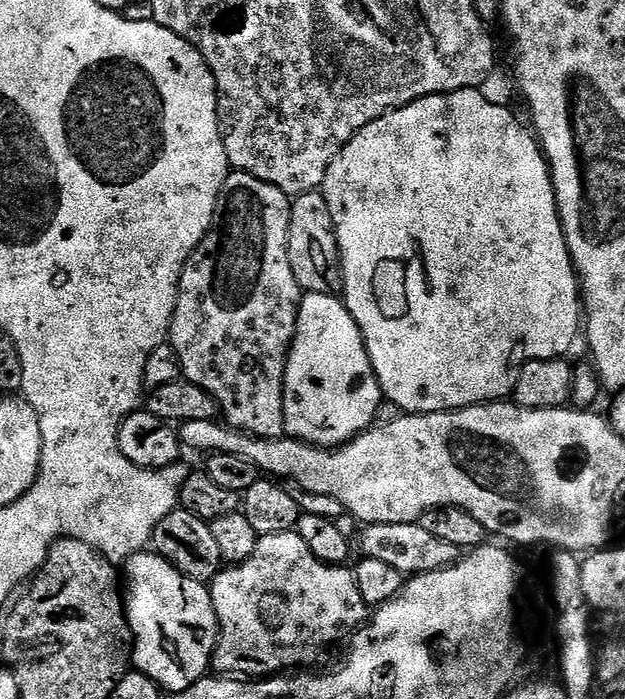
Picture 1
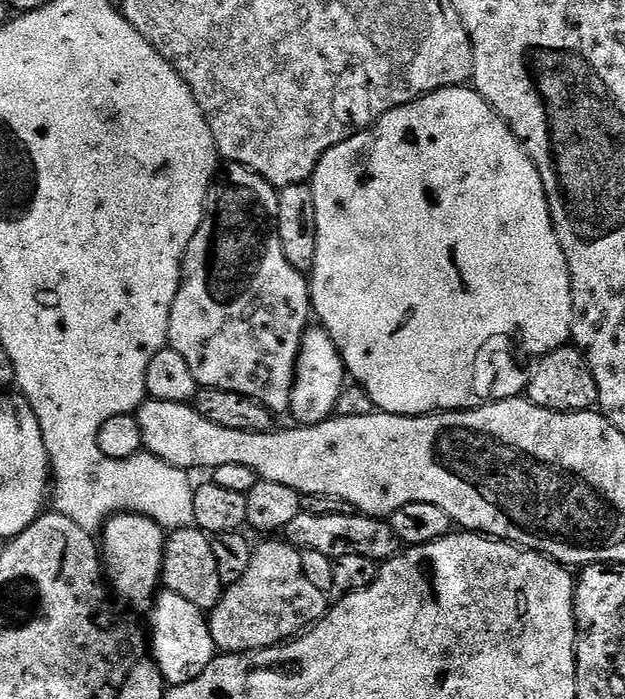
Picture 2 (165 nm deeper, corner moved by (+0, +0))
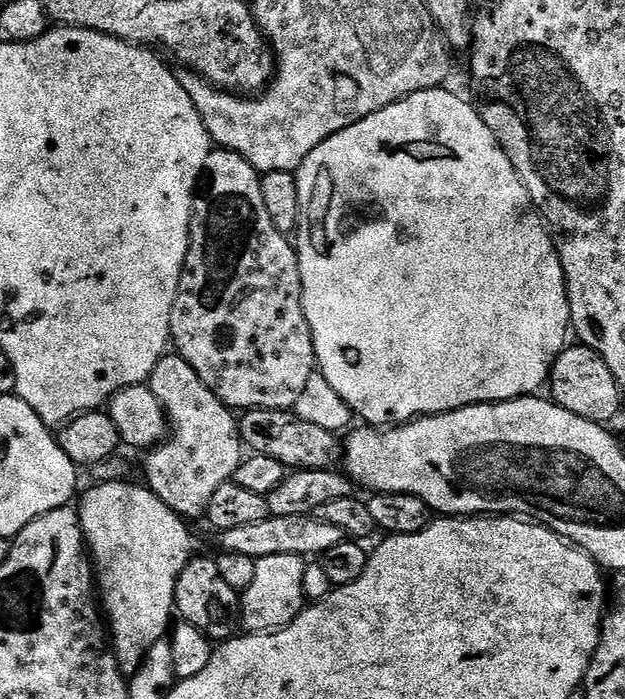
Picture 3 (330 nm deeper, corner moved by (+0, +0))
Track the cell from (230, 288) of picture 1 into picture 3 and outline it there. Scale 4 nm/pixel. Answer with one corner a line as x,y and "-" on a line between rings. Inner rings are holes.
217,147
210,155
204,167
205,173
212,181
208,184
208,189
195,201
195,220
192,226
192,239
188,246
188,257
184,263
184,274
180,278
180,293
176,295
174,310
170,318
170,330
172,338
171,347
175,355
181,356
190,366
194,366
194,374
214,390
214,394
225,404
227,408
233,410
247,410
250,408
265,408
266,410
292,410
299,405
302,394
306,390
306,382
310,382
310,374
317,371
316,351
312,341
312,331
306,322
306,310
304,309
304,291
300,281
300,257
297,249
292,248
292,244
285,233
274,226
274,221
270,218
270,210
266,210
266,198
262,194
261,173
256,171
246,158
234,154
230,150

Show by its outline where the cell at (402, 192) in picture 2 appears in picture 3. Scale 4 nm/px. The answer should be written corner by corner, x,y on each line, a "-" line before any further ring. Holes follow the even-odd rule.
441,86
439,88
431,88
425,92
419,92
418,94
410,94
406,99
394,102
390,106
386,106
366,118
362,118
362,122
358,122
354,126
350,126
346,130
326,138
326,142
322,142
322,146
315,148
304,159
302,166
296,169
294,173
299,198
302,202
306,201
306,228
307,224
309,228
308,241
302,246
299,245
298,255
300,257
300,281
304,291
306,322
312,331
312,341
316,351
316,367
324,375
326,382
330,382
330,386
334,386
334,392
342,394
342,400
350,406
350,410
359,419
361,416
364,419
361,421
368,426
399,426
407,424
410,420
418,420
422,416
437,416
443,412
453,412
466,406
497,404
503,400
517,400
523,396
539,393
541,391
540,387
543,384
545,387
549,383
554,362
560,357
560,353
564,351
570,340
572,311
568,301
566,278
562,270
560,255
556,253
556,241
553,233
550,231
543,215
538,211
536,205
532,203
526,186
520,181
520,175
514,170
514,166
510,162
508,155
505,154
504,148
496,140
496,136
490,130
490,126
486,126
486,122
480,117
477,105
475,103
473,105
467,104
462,97
455,96
454,93
447,92
448,90
447,87

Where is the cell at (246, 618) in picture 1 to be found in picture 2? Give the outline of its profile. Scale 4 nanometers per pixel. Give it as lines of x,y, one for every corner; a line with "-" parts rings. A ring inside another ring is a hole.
280,538
265,540
265,544
253,547
246,574
225,587
218,606
210,613
208,628
221,653
274,648
317,624
330,607
329,597
306,579
300,549

